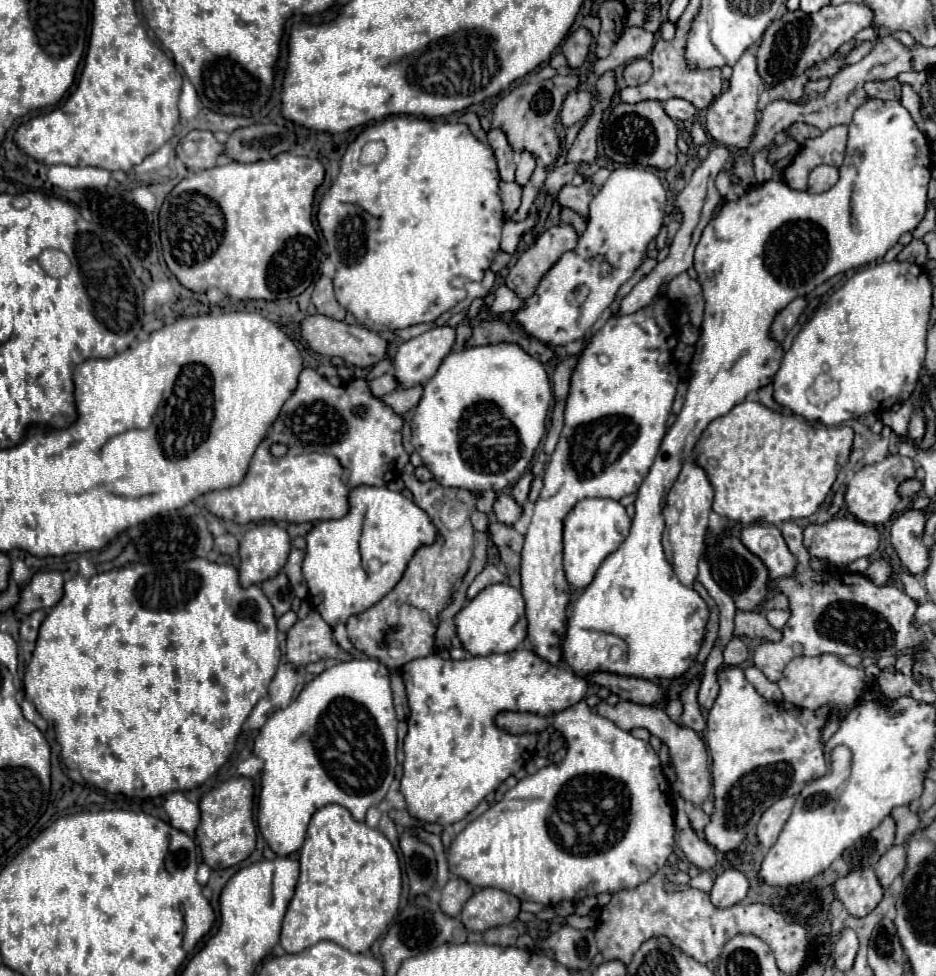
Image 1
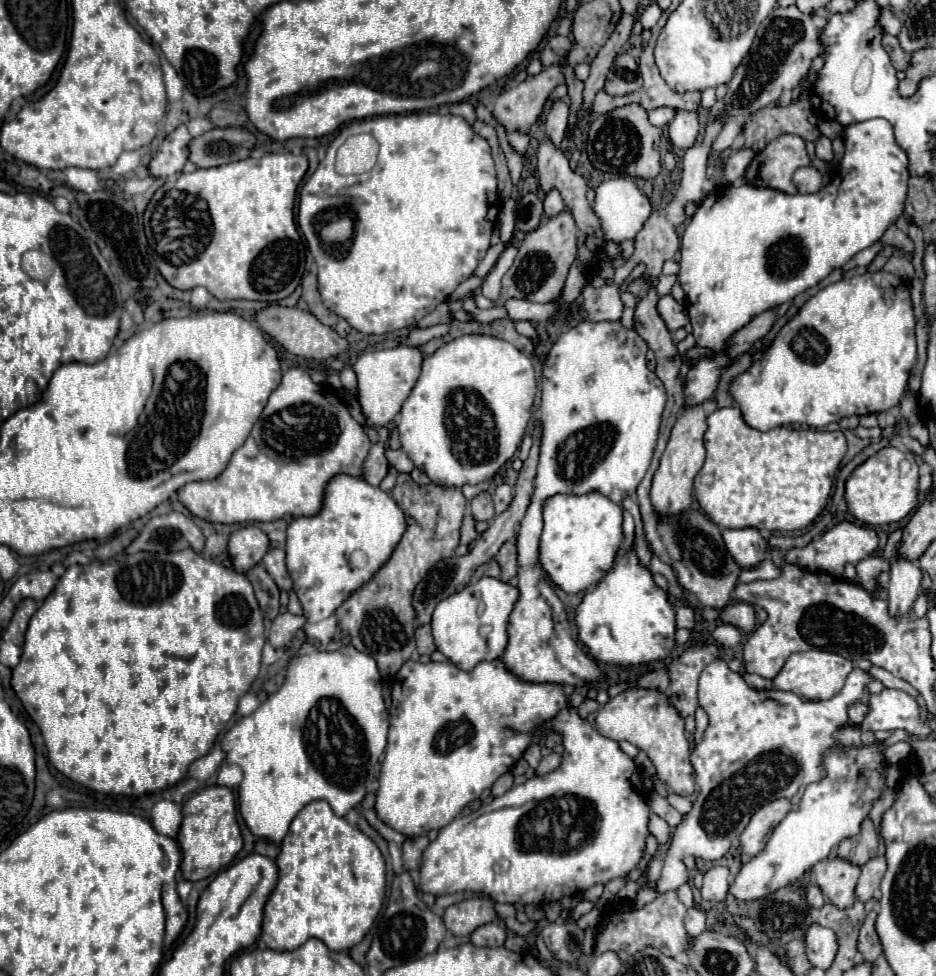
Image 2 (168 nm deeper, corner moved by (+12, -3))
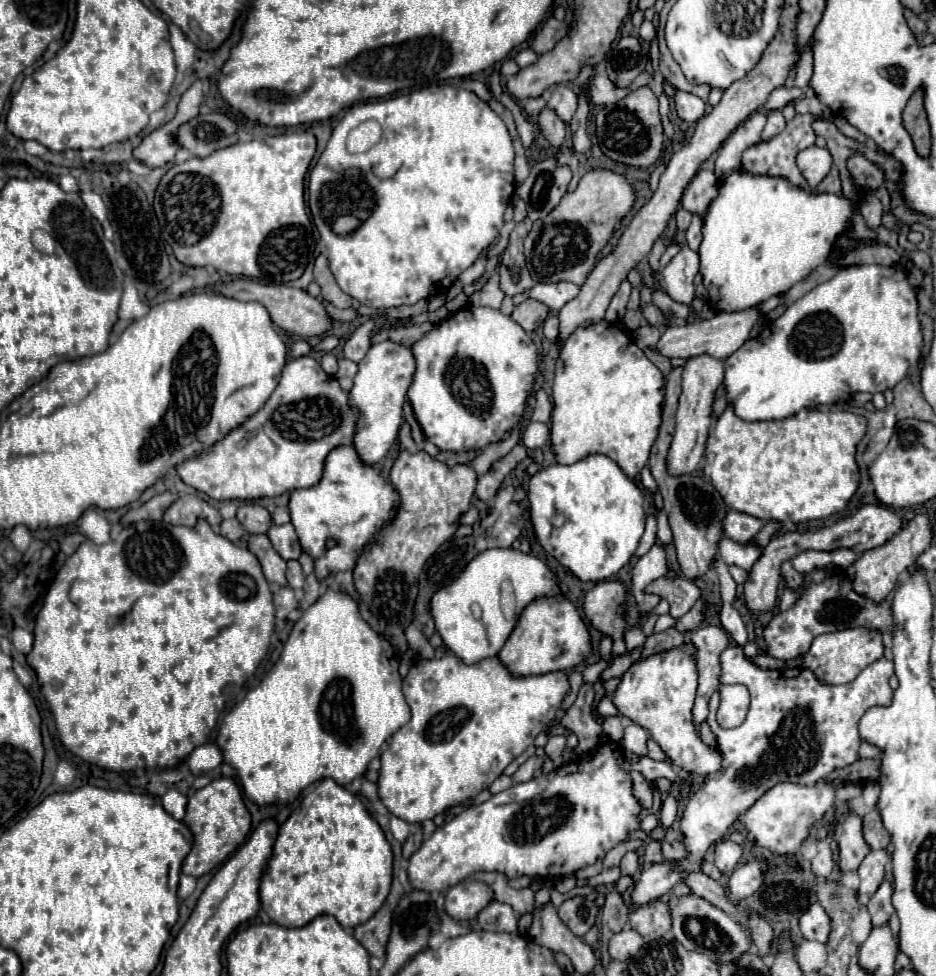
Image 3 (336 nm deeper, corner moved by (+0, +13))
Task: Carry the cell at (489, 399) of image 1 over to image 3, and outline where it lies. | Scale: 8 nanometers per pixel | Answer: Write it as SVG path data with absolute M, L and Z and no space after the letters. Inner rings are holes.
M464 306L412 344L412 352L416 356L416 376L408 390L408 398L426 440L436 444L442 452L482 450L488 444L506 440L518 426L536 382L538 346L510 316L492 308Z

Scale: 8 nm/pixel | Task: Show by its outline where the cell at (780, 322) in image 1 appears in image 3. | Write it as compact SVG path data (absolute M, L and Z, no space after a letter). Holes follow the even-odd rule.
M748 308L748 310L732 312L732 314L718 312L714 318L694 322L694 324L684 324L684 326L672 324L664 330L664 334L658 342L658 350L668 358L692 358L692 356L708 354L712 358L726 360L750 338L750 330L754 328L754 324L760 318L762 318L762 312L758 308Z

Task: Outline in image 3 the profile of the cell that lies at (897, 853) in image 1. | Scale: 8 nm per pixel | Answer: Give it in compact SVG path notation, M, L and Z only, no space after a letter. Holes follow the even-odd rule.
M872 850L864 862L858 868L860 876L860 888L858 894L872 894L878 890L878 886L884 882L884 868L890 862L888 850Z

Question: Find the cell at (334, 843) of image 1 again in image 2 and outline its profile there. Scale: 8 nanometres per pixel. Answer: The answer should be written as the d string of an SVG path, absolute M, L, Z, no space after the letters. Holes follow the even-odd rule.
M326 800L304 806L290 824L276 856L278 884L264 904L260 940L272 950L296 950L308 938L322 940L330 950L350 950L358 944L378 916L386 870L378 846L336 816Z

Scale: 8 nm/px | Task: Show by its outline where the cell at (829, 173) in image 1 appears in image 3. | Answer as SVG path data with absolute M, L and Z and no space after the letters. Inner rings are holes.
M812 146L812 148L806 148L806 150L802 150L798 154L796 164L802 170L804 178L808 180L808 184L812 188L816 188L824 180L824 176L830 172L832 156L830 156L830 152L826 148Z

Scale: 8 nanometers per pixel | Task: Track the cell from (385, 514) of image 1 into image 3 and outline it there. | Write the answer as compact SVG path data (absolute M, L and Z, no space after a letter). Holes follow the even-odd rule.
M340 446L328 454L322 480L312 488L294 490L288 508L302 552L314 560L314 574L324 582L328 576L348 572L356 566L362 550L376 538L380 528L396 516L396 506L398 492L382 476L382 470L364 464L352 446ZM328 540L336 544L326 546Z

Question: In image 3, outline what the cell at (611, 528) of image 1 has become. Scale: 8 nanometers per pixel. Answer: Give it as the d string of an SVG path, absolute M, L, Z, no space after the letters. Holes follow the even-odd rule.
M596 454L588 456L572 466L554 464L546 470L540 470L530 478L528 488L530 516L536 530L540 546L554 556L564 568L568 568L580 580L596 582L614 576L634 554L638 540L644 532L644 496L642 490L630 480L614 460L608 456Z

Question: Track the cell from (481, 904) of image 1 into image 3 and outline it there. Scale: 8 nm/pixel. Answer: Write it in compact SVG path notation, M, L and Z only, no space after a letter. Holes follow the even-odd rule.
M462 880L446 892L446 912L454 920L470 920L476 918L490 900L494 900L490 886L476 880Z

